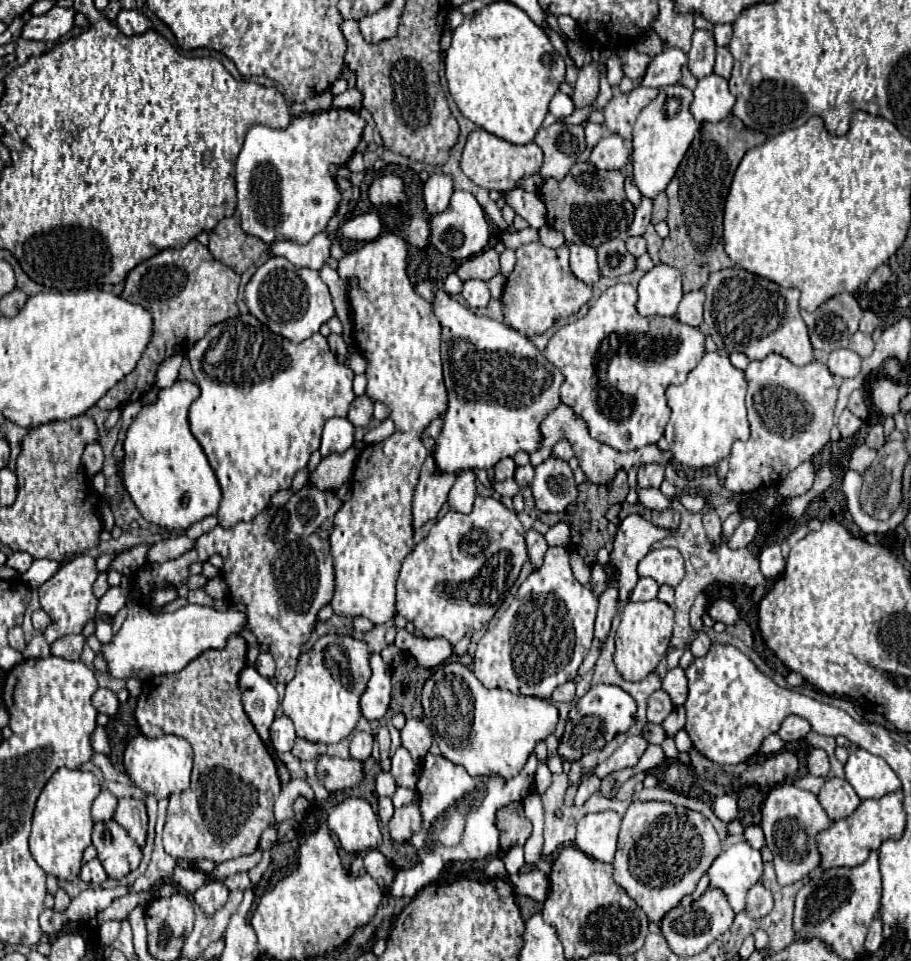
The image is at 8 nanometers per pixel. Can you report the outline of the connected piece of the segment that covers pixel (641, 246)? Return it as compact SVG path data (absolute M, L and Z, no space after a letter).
M631 237L631 239L625 241L625 247L627 247L627 251L629 251L631 255L639 257L639 255L645 253L645 239L643 239L643 237Z

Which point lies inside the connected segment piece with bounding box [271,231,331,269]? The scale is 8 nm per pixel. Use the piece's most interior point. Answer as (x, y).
(313, 254)

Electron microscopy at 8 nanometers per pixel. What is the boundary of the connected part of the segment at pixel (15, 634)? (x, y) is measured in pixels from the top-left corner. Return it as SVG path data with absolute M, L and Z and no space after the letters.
M13 627L13 629L9 631L9 645L11 645L13 649L17 649L17 651L23 651L23 649L25 649L25 641L23 641L23 631L21 631L21 627Z

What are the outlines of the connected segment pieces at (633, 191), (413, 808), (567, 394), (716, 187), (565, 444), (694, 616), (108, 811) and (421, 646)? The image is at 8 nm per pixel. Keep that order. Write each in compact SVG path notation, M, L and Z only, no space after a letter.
M632 153L629 155L629 161L627 162L627 167L625 167L625 195L627 199L631 201L633 207L639 207L641 203L641 195L639 195L639 189L633 185L633 168L632 168Z
M417 801L413 805L409 805L409 807L395 809L393 819L389 821L389 833L391 833L391 837L395 841L399 841L399 843L407 841L415 833L415 827L421 827Z
M613 285L609 287L595 303L593 307L589 309L587 315L583 315L581 319L573 321L573 323L567 323L565 327L557 329L553 333L553 337L549 339L543 355L549 363L553 363L565 377L563 385L561 385L561 401L565 405L569 405L577 417L581 417L585 423L587 423L587 429L591 433L593 439L597 439L599 443L605 443L617 451L635 451L635 449L641 449L645 445L651 445L651 443L657 443L661 437L663 437L663 431L665 431L665 425L669 421L669 407L667 407L667 401L665 401L665 389L673 383L683 383L687 373L701 361L703 353L705 353L705 335L697 329L697 327L687 327L687 325L681 325L675 317L641 317L635 309L635 299L637 299L637 291L633 285Z
M729 115L719 123L703 123L699 135L683 157L675 173L679 189L667 191L669 235L659 249L659 259L663 265L675 267L683 275L685 293L701 289L709 273L733 267L733 261L723 249L723 203L739 161L749 149L761 145L763 141L763 133L747 129L741 119Z
M561 439L559 443L555 443L551 455L559 457L559 459L563 459L563 461L569 461L569 459L573 457L573 447L571 447L571 443L569 443L567 439Z
M704 592L700 593L689 613L690 623L694 629L699 630L703 626L702 617L707 613L707 606L707 596Z
M101 789L97 799L93 801L93 811L91 811L93 821L111 819L115 811L115 803L117 803L117 797L109 789Z
M407 629L397 631L395 645L399 649L407 651L409 655L413 655L417 659L417 663L423 667L437 667L437 665L445 663L445 659L449 659L449 655L453 653L453 645L447 639L415 637L413 633L407 633Z

